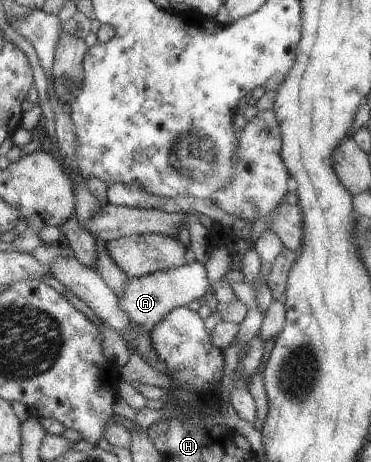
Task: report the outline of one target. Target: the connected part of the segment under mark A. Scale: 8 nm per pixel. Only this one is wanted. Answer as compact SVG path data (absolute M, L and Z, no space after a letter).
M192 259L185 265L165 268L147 275L127 279L123 295L117 297L117 305L137 327L141 327L143 331L150 333L151 329L171 309L183 306L193 299L199 299L207 291L211 291L215 301L223 303L223 305L229 305L229 303L233 303L233 299L236 299L235 294L231 291L231 285L229 285L226 279L221 278L219 281L215 281L215 283L209 283L209 279L206 278L204 265Z

